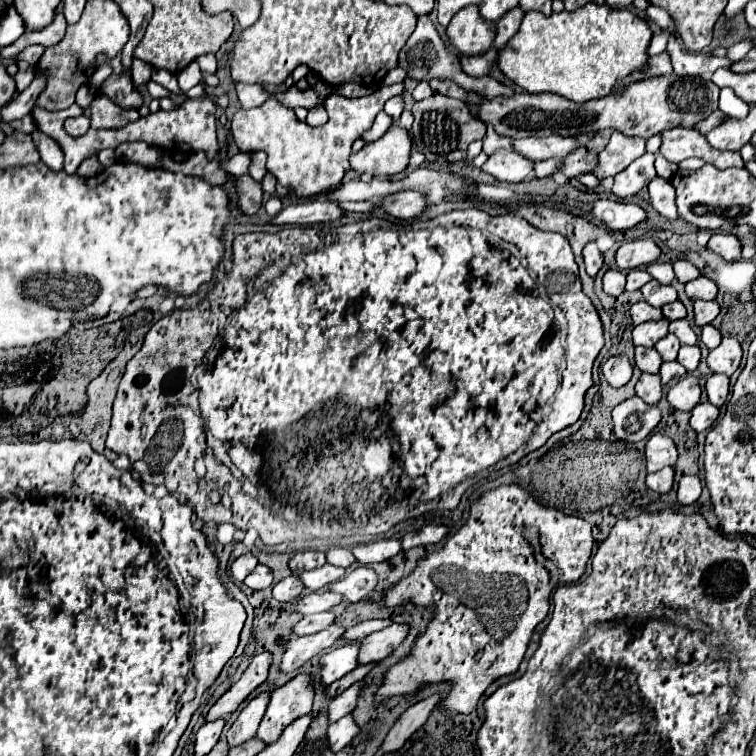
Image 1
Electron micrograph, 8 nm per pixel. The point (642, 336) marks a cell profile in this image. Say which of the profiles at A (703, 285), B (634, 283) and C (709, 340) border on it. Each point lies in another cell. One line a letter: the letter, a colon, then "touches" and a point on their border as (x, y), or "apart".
A: apart
B: apart
C: apart

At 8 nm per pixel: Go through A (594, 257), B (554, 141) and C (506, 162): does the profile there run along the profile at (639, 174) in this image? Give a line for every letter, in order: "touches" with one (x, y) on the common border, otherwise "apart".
A: apart
B: apart
C: apart

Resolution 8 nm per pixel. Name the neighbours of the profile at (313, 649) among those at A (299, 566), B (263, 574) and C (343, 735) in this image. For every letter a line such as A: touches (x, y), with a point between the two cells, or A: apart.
A: apart
B: apart
C: apart

